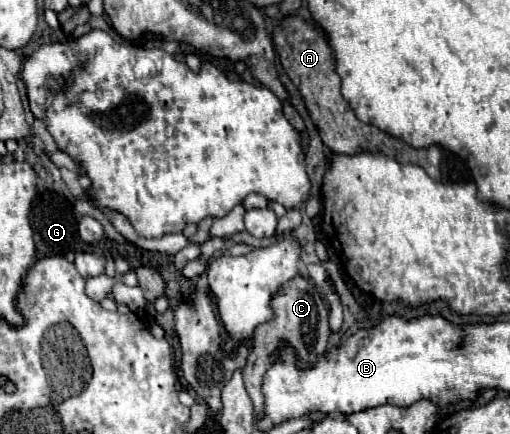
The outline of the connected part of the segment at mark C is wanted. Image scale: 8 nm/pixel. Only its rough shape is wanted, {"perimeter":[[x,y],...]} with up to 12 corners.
{"perimeter":[[305,276],[271,298],[255,328],[243,380],[255,412],[261,378],[283,342],[309,366],[327,348],[327,306]]}

